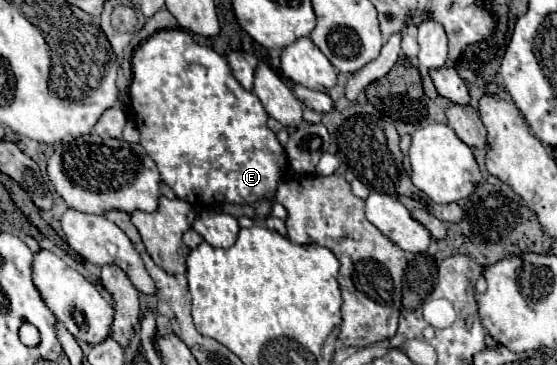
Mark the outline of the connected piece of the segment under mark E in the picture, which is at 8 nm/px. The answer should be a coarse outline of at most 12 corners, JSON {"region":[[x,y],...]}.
{"region":[[188,30],[136,48],[140,144],[180,200],[274,196],[260,98]]}

